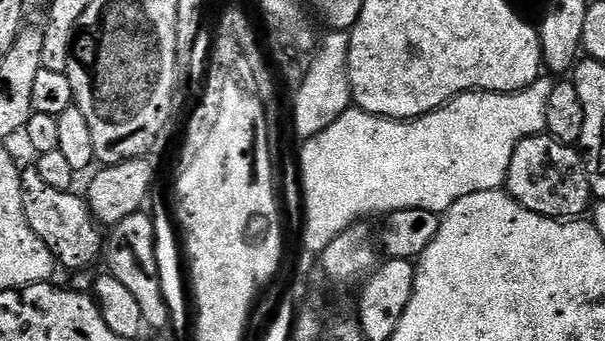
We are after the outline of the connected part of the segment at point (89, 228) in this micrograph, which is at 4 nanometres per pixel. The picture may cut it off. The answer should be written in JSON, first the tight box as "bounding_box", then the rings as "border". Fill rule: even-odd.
{"bounding_box":[22,168,104,271],"border":[[[23,168],[22,175],[22,202],[24,215],[28,219],[28,227],[40,235],[40,239],[52,251],[55,262],[66,269],[86,271],[94,260],[101,258],[104,253],[104,233],[96,224],[93,213],[85,196],[77,192],[48,187],[44,179],[40,179],[37,168]]]}

